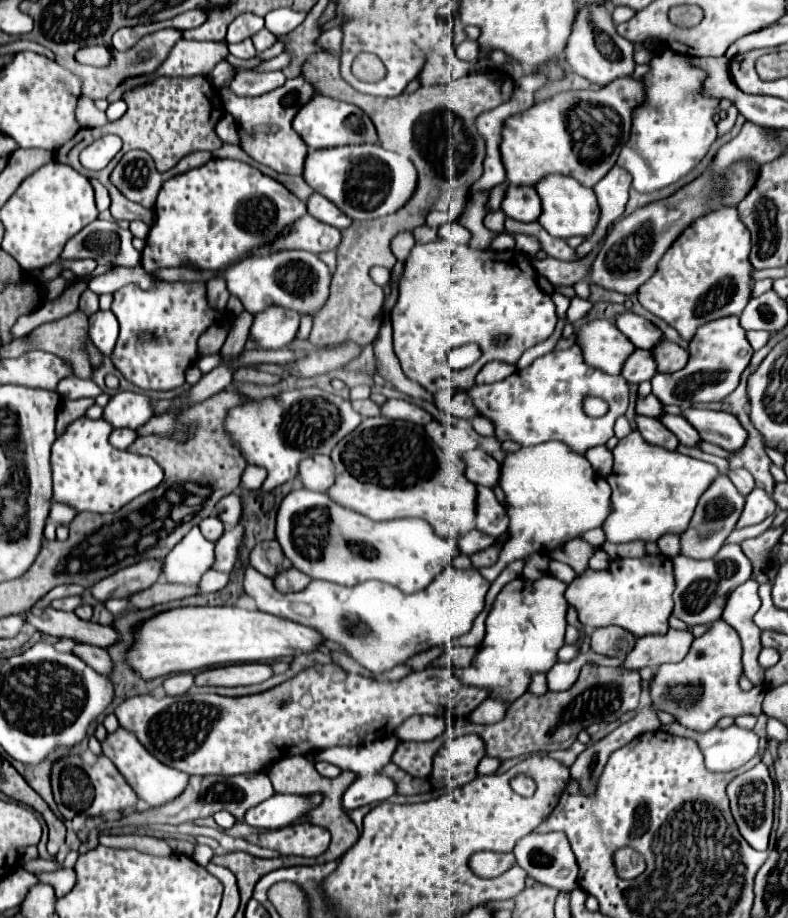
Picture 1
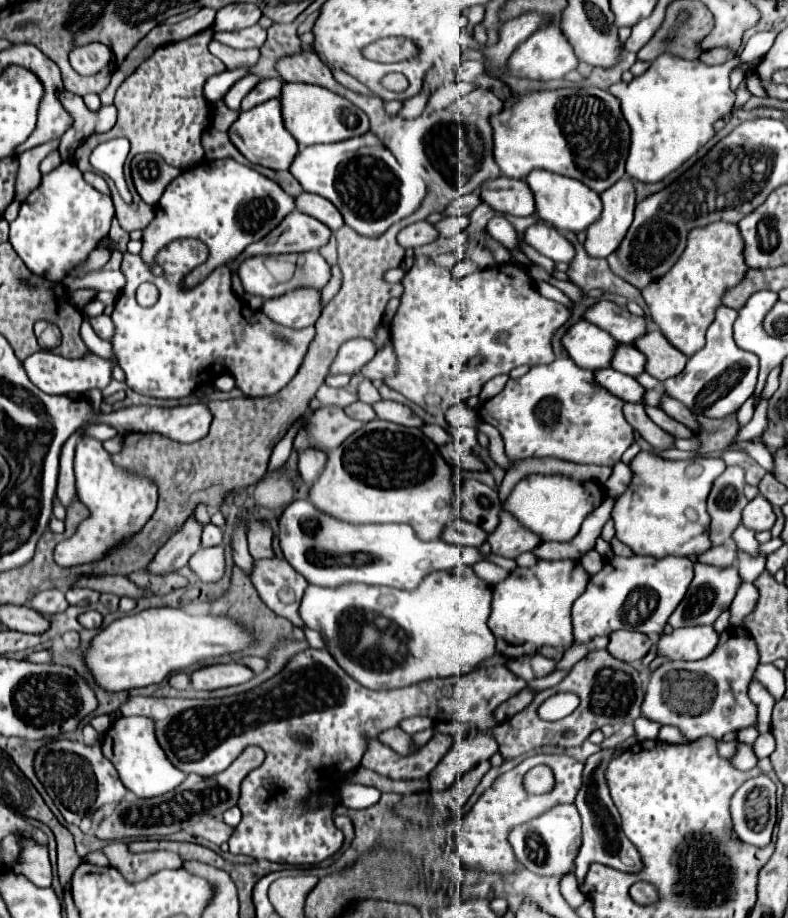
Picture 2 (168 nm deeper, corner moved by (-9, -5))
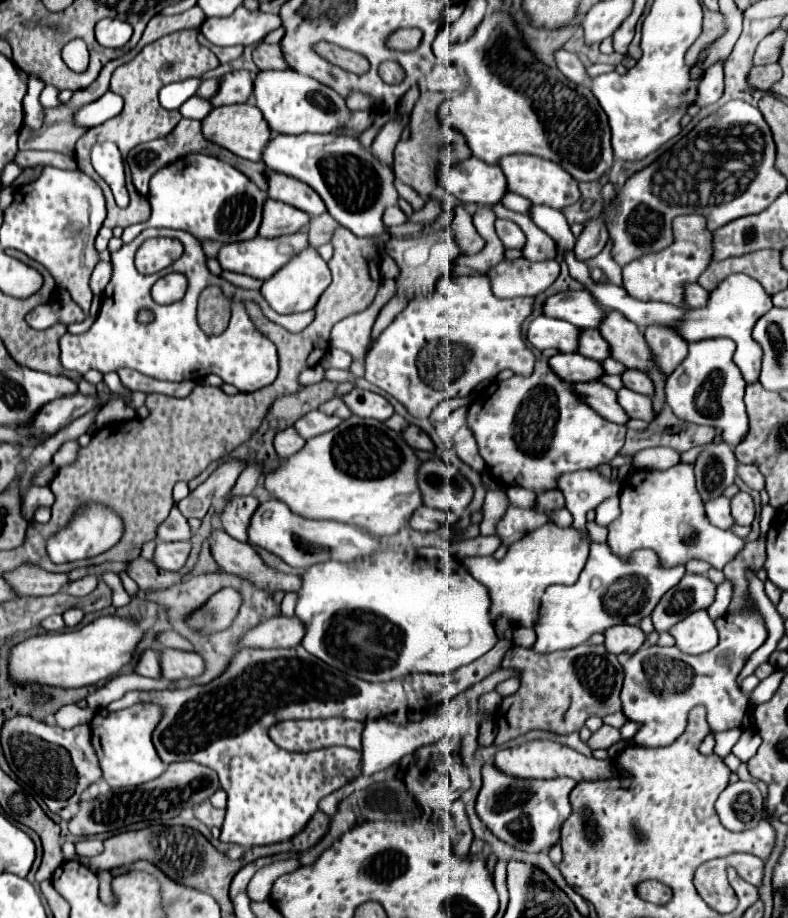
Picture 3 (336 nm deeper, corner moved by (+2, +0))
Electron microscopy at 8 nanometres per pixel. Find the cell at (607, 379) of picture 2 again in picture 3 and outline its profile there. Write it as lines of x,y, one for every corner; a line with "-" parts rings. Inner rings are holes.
556,353
546,359
550,369
562,379
562,381
594,381
600,375
604,375
600,363
582,357
580,353

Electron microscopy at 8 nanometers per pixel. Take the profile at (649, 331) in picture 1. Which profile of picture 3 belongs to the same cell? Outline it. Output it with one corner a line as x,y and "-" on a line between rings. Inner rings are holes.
584,289
550,295
542,305
542,313
554,319
570,321
578,329
598,327
600,321
604,319
604,309

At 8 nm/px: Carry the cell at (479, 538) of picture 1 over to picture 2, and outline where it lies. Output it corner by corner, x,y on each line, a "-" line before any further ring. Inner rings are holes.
459,518
459,520
453,520
447,526
447,530
443,530
441,540
449,542
449,544
455,544
455,546
473,546
473,548
479,548
479,546
483,546
487,542
487,534
479,526

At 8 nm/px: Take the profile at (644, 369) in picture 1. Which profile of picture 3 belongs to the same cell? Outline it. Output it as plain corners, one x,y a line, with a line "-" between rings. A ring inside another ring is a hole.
582,329
580,331
580,341
578,341
576,351
584,357
594,359
594,361
602,361
602,359
610,357
610,349
608,349
606,341
602,339
600,331
596,331
596,329

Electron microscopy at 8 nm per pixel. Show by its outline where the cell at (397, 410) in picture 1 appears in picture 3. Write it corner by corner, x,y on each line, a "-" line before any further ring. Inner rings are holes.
354,387
350,393
342,395
342,401
358,417
372,417
378,421
386,421
394,413
392,405
382,395
366,391
366,389
358,389
358,387

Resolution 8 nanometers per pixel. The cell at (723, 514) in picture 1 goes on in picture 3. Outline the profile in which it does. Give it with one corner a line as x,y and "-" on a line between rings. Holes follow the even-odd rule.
708,443
694,461
696,473
696,489
700,497
712,499
720,497
722,491
734,483
736,479
736,457
730,445
722,443

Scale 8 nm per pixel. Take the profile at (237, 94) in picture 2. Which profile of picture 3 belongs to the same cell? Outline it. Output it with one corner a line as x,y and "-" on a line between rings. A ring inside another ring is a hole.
206,79
206,81
200,83
196,95
202,97
202,99
210,99
216,93
216,89
218,89
218,79

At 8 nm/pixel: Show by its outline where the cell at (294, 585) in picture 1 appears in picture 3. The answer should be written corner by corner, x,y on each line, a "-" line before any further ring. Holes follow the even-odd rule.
212,529
212,539
214,543
210,545
210,551
220,569
234,575
244,575
252,583
268,591
276,591
276,589
298,591
300,589
298,575
284,575
284,573
276,573
268,569
250,543
242,543
242,541
236,541
234,537
228,537
224,529

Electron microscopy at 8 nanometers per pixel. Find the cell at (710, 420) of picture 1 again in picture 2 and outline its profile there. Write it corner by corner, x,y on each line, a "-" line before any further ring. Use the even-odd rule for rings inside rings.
663,394
663,400
661,400
661,410
665,410
677,422
689,426
693,432
699,432
701,430
695,414
691,414
691,410
687,410
687,406
683,406
681,402
677,402
677,400
673,400
673,398
665,396
665,394

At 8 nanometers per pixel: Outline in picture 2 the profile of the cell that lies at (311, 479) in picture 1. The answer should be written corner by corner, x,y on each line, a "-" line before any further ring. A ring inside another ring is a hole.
303,450
299,454
299,472
305,484
315,484
323,466
327,464
327,454
321,450

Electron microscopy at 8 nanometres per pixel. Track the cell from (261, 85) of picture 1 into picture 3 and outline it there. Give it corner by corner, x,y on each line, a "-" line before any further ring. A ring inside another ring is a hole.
232,71
220,79
218,91
210,97
212,107
246,103
252,97
252,75
248,71

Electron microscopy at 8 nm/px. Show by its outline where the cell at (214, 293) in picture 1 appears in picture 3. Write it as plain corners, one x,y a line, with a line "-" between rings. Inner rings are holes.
268,199
264,203
264,217
262,217
262,225
260,225
260,237
282,237
282,235
290,235
296,233
300,229
304,229
308,225
310,217
288,205
282,201
274,201

